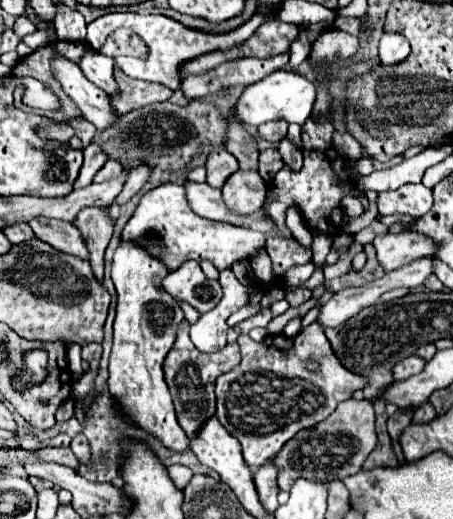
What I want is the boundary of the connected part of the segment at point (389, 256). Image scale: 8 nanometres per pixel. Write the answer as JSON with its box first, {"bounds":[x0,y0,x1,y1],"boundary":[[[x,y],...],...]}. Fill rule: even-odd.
{"bounds":[373,233,435,273],"boundary":[[[415,233],[377,235],[373,239],[373,245],[377,245],[377,259],[385,269],[385,273],[399,269],[405,263],[411,263],[415,257],[425,257],[435,253],[435,245],[431,245],[427,237]]]}

